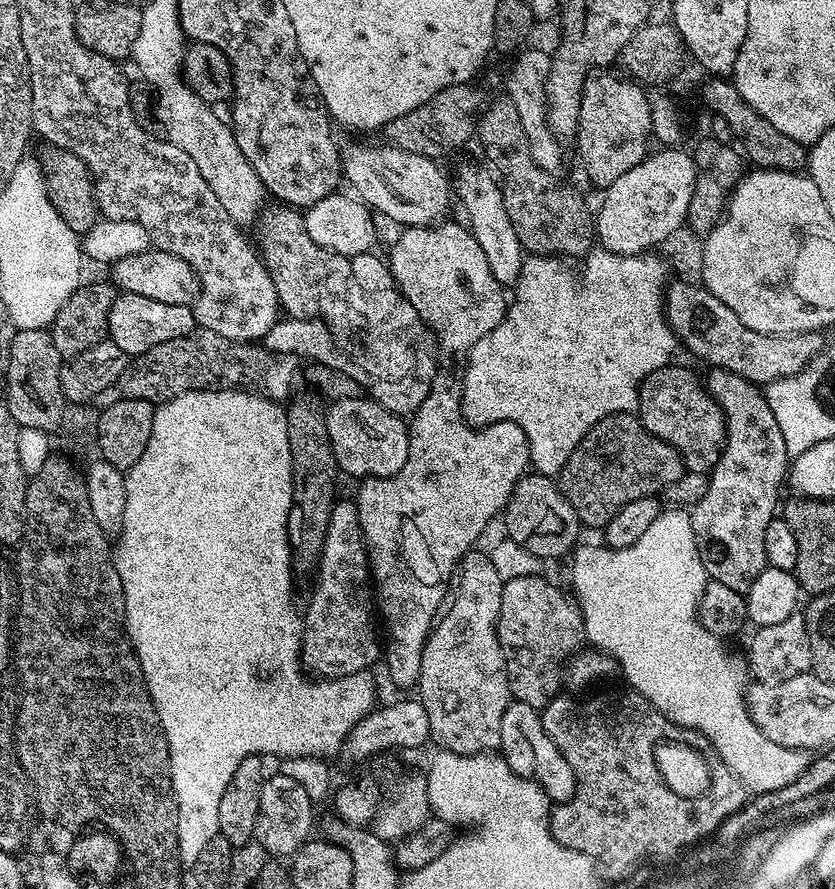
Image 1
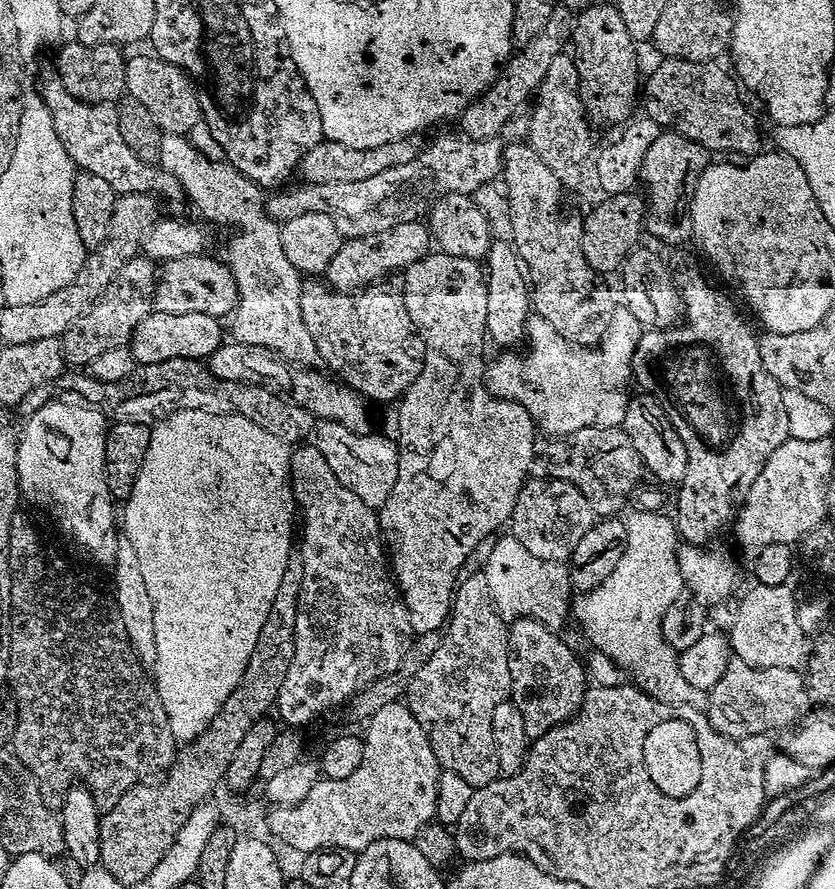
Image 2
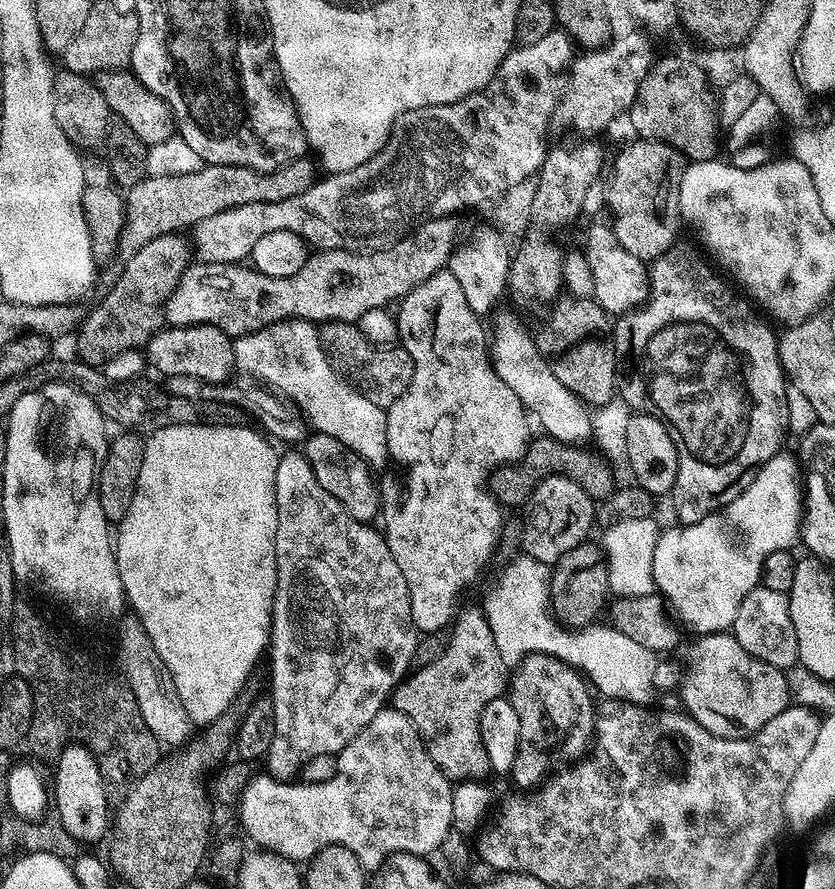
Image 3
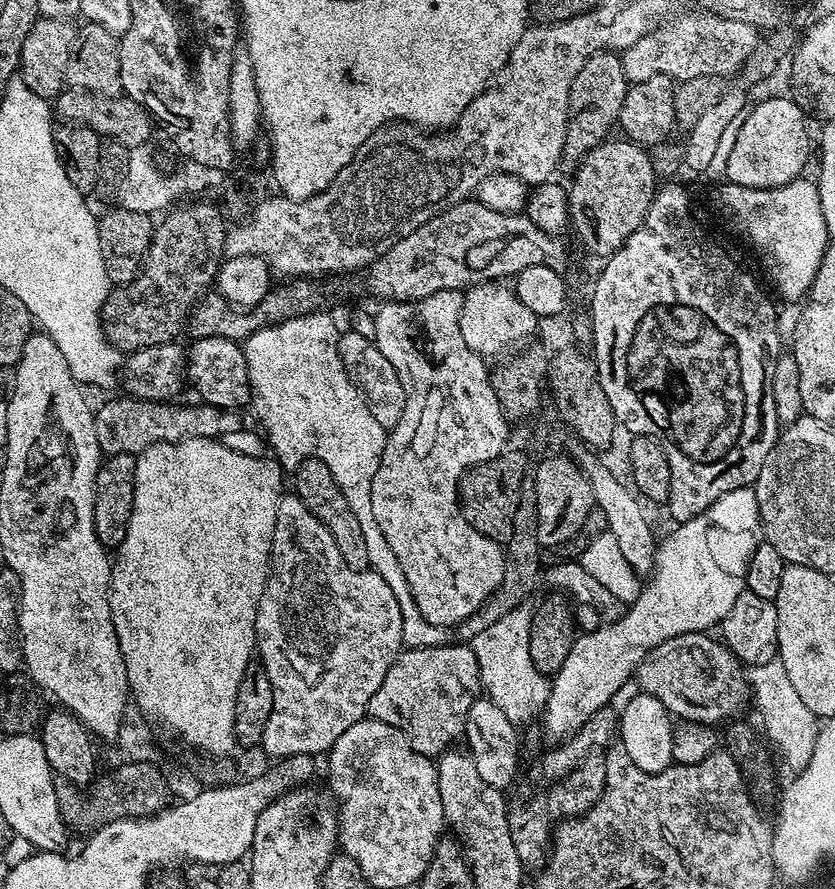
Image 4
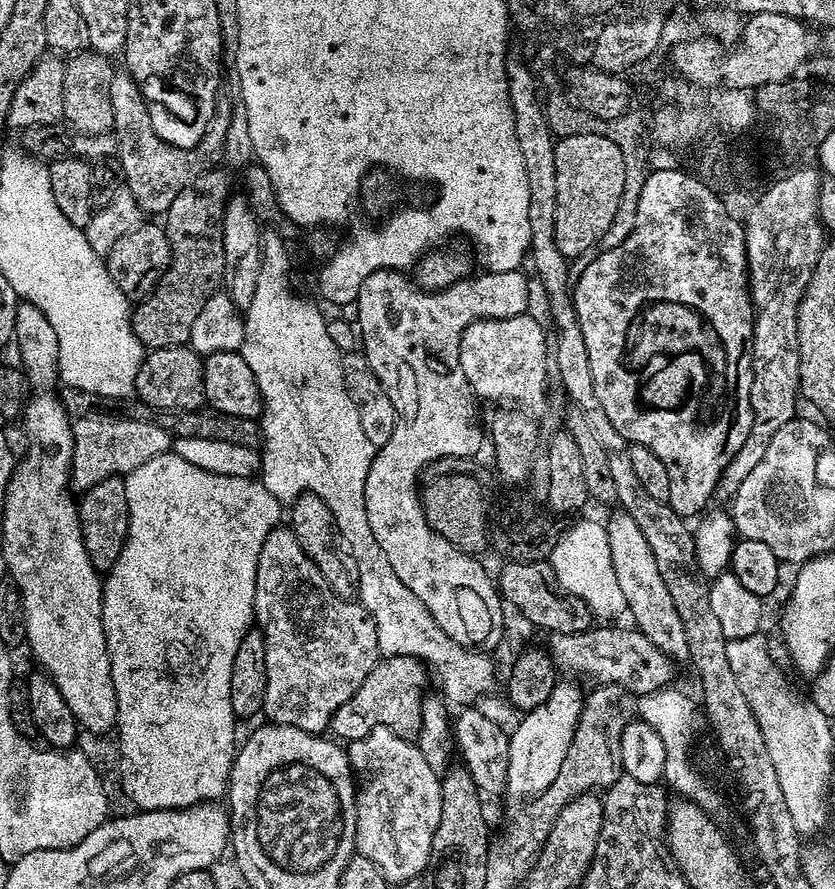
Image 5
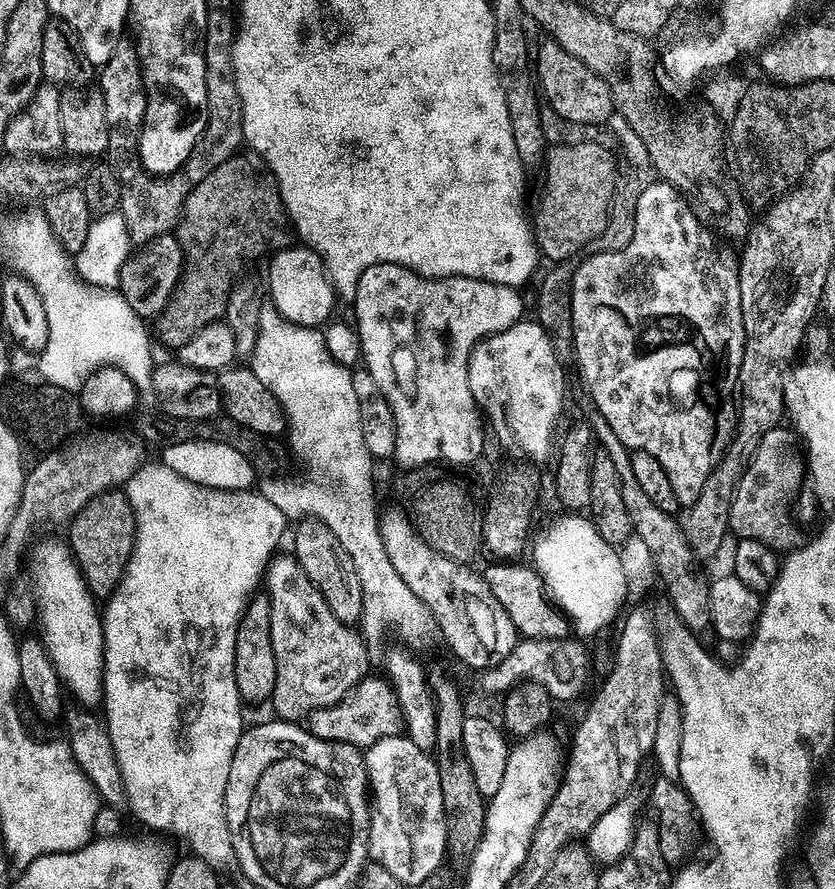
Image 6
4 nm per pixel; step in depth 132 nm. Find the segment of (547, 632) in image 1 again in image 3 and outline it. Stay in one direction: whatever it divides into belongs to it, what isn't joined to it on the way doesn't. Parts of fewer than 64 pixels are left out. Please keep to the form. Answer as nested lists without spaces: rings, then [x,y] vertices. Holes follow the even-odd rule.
[[[544,652],[527,656],[515,665],[513,672],[516,673],[510,676],[510,699],[514,714],[518,714],[518,750],[510,776],[524,786],[540,786],[566,754],[558,744],[593,743],[598,708],[595,703],[592,705],[589,681],[577,669]]]

